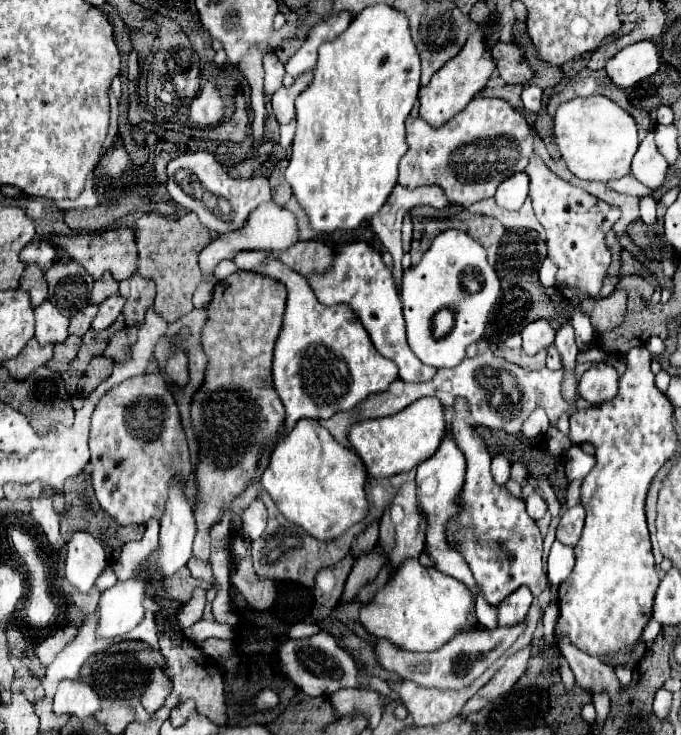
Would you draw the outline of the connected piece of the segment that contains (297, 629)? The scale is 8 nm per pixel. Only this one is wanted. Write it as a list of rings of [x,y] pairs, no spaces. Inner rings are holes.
[[[300,622],[290,627],[288,637],[290,639],[306,638],[316,634],[320,628],[316,624]]]

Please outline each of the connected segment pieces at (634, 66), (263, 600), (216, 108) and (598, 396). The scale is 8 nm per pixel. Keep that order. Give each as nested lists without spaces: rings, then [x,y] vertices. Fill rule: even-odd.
[[[643,40],[643,42],[629,44],[621,52],[617,52],[605,64],[605,72],[619,88],[629,88],[635,82],[655,74],[659,66],[661,62],[655,44]]]
[[[251,556],[235,558],[231,566],[231,584],[245,596],[245,600],[257,610],[267,610],[275,602],[275,582],[267,578],[259,578],[251,566]]]
[[[207,82],[201,88],[199,96],[187,102],[187,116],[191,122],[203,128],[217,126],[225,118],[225,106],[223,106],[223,100],[215,84]]]
[[[609,362],[593,364],[579,382],[579,394],[591,404],[601,404],[617,394],[619,374]]]

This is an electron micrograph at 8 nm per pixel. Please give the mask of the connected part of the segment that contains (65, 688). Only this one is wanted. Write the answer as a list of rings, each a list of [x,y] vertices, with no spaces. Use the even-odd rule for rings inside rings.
[[[63,680],[55,692],[53,710],[57,714],[87,718],[99,710],[99,696],[89,684],[81,680]]]

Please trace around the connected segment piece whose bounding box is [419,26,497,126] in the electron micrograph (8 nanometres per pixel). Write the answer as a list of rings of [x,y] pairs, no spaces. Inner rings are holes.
[[[479,26],[465,42],[463,50],[451,58],[437,74],[433,74],[427,88],[421,88],[419,92],[419,114],[433,126],[441,126],[449,118],[453,118],[457,112],[461,112],[471,98],[475,98],[491,78],[493,70],[497,68],[497,60],[489,56],[489,50],[485,46],[485,28]]]

